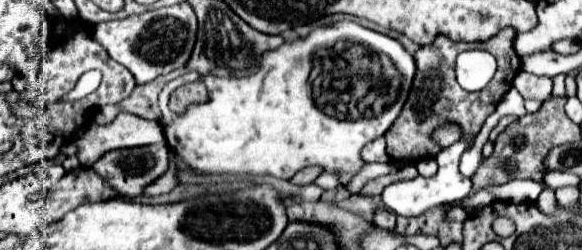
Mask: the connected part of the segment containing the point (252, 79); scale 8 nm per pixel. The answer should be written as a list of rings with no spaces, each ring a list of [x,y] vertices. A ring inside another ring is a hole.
[[[346,20],[336,22],[332,26],[316,28],[306,38],[298,38],[294,42],[284,42],[280,48],[264,52],[260,60],[260,68],[244,78],[220,78],[220,76],[204,76],[204,84],[208,90],[208,102],[190,104],[182,114],[174,114],[168,108],[168,96],[182,84],[194,82],[196,72],[182,74],[170,80],[160,92],[160,124],[164,128],[164,136],[168,146],[180,160],[200,174],[250,174],[250,176],[274,176],[290,180],[298,170],[306,166],[320,166],[324,172],[336,174],[340,184],[346,186],[350,180],[362,170],[366,164],[360,156],[362,148],[384,136],[384,132],[392,126],[396,116],[406,102],[408,90],[412,86],[416,66],[414,56],[404,50],[404,46],[378,34],[374,30],[362,28],[360,24]],[[352,40],[354,44],[362,44],[374,52],[386,52],[398,72],[402,72],[402,90],[396,102],[390,108],[384,108],[376,118],[358,118],[358,120],[338,120],[326,116],[312,102],[310,90],[310,68],[314,52],[332,48],[338,42]]]

